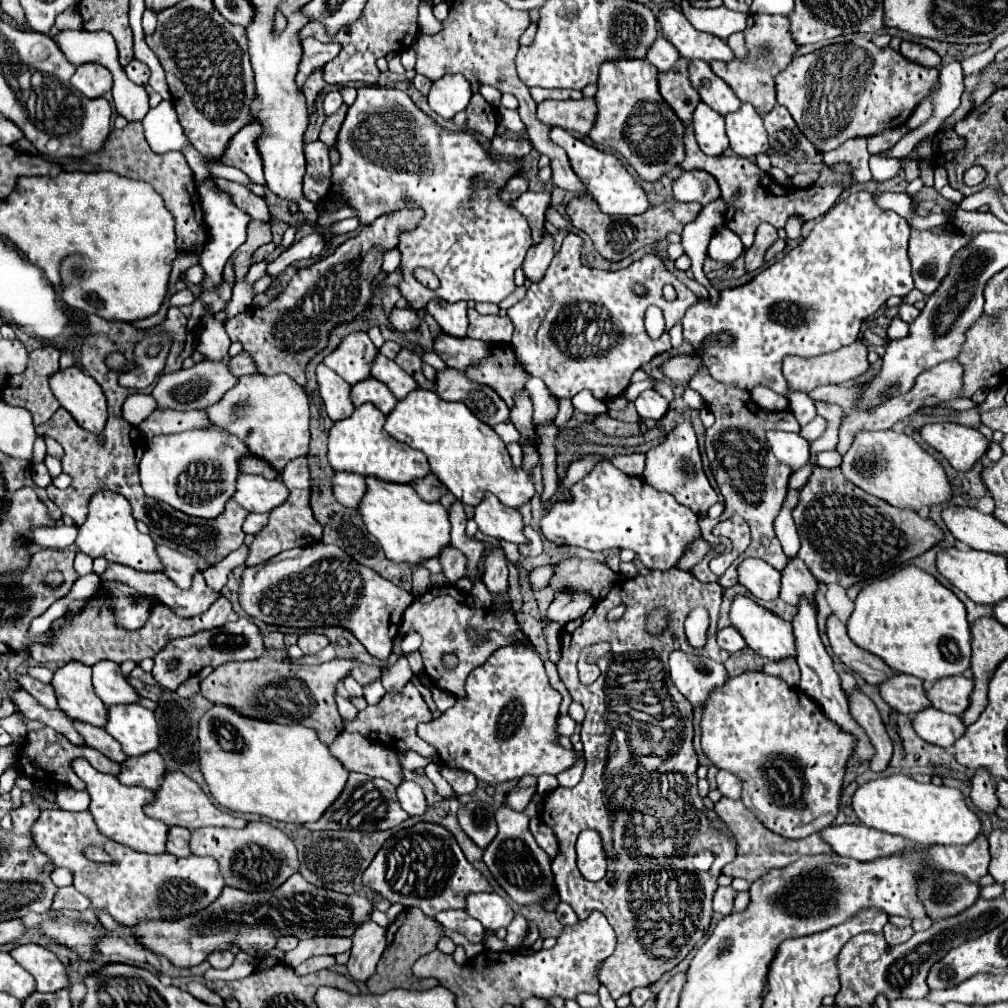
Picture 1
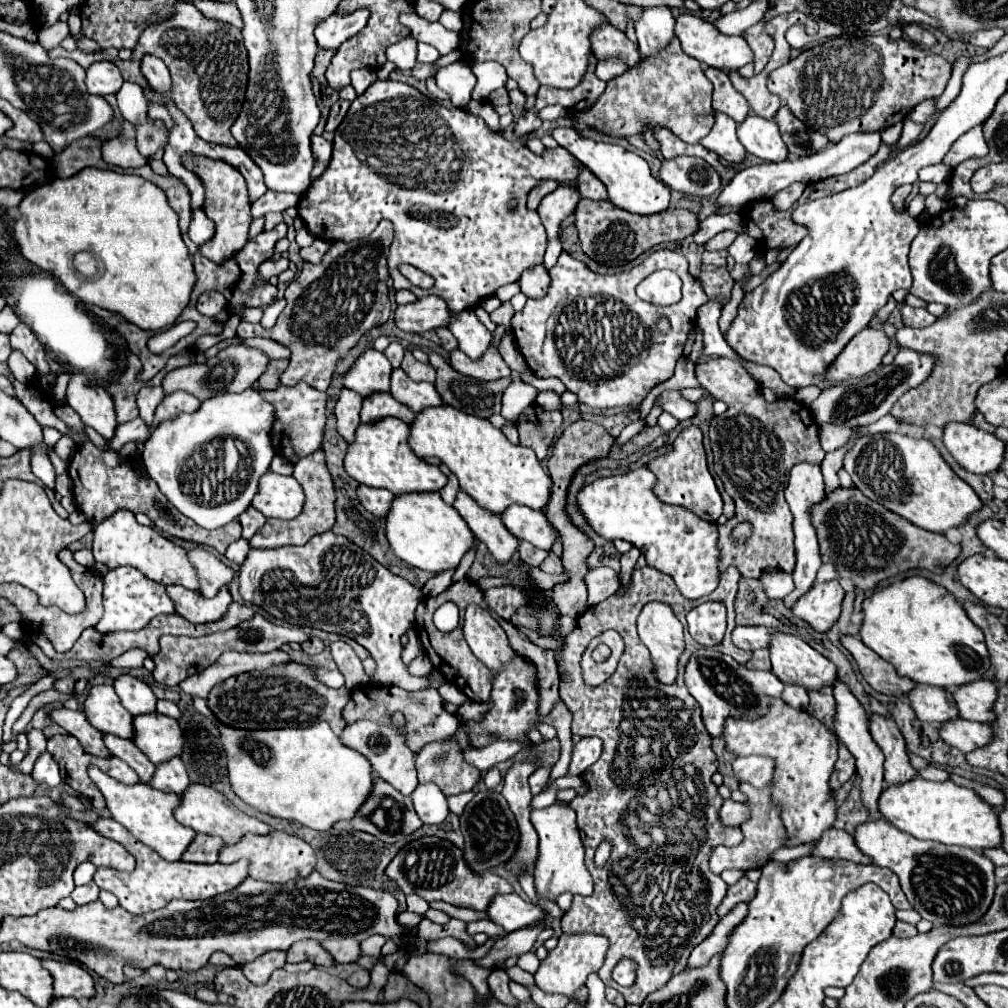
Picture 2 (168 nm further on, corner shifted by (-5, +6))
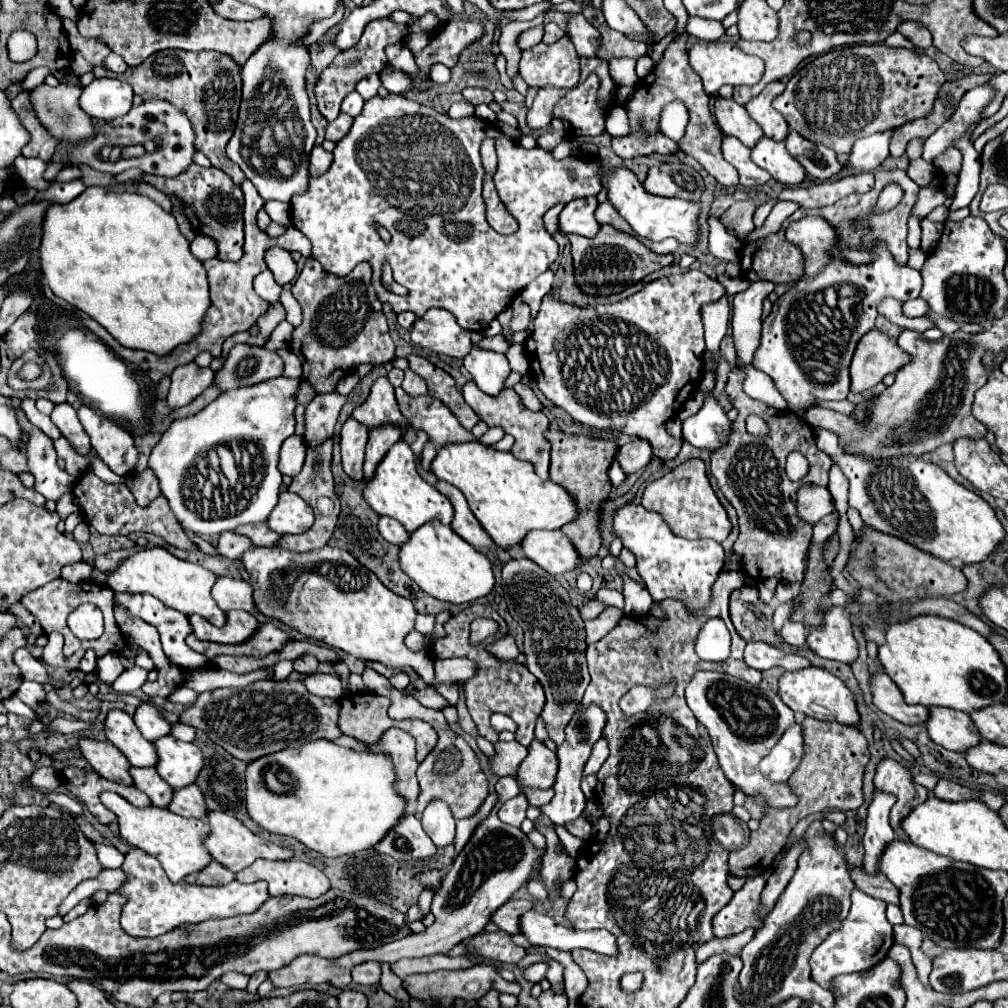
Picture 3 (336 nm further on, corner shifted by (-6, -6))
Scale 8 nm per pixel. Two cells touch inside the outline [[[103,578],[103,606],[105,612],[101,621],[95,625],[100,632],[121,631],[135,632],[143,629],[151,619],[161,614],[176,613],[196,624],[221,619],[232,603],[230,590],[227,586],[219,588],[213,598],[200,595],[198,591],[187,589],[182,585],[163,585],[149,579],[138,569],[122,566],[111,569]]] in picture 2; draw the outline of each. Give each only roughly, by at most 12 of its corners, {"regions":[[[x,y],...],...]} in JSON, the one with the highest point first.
{"regions":[[[135,567],[102,578],[96,631],[135,632],[176,613],[166,586]],[[167,585],[175,612],[189,622],[221,619],[232,603],[227,586],[213,598]]]}

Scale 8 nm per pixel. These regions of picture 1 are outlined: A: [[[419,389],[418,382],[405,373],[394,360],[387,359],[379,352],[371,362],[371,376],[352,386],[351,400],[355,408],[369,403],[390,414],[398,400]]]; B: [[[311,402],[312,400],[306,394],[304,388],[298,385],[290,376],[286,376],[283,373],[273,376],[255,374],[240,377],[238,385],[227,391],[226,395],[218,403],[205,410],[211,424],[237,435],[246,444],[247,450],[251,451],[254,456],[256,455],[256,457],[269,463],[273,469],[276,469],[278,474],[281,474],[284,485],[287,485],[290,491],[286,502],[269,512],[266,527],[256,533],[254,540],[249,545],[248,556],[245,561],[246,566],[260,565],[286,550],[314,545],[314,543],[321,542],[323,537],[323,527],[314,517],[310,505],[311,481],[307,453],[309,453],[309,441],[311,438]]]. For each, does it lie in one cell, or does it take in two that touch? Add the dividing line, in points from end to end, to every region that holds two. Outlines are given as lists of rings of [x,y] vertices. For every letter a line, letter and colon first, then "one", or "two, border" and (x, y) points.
A: two, border (370, 376), (379, 380), (399, 399)
B: two, border (306, 457), (298, 456), (292, 459), (282, 469), (281, 473)

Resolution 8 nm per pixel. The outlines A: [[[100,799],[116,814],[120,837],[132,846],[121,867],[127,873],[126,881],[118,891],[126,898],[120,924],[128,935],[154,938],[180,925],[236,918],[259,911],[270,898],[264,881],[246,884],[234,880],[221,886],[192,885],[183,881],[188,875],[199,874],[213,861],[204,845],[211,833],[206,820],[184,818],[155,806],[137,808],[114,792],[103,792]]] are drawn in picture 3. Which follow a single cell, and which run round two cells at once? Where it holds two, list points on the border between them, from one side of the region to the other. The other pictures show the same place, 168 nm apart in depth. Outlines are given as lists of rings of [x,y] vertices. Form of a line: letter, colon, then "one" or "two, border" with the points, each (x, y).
A: two, border (132, 846), (136, 846), (151, 854), (174, 883), (182, 881)

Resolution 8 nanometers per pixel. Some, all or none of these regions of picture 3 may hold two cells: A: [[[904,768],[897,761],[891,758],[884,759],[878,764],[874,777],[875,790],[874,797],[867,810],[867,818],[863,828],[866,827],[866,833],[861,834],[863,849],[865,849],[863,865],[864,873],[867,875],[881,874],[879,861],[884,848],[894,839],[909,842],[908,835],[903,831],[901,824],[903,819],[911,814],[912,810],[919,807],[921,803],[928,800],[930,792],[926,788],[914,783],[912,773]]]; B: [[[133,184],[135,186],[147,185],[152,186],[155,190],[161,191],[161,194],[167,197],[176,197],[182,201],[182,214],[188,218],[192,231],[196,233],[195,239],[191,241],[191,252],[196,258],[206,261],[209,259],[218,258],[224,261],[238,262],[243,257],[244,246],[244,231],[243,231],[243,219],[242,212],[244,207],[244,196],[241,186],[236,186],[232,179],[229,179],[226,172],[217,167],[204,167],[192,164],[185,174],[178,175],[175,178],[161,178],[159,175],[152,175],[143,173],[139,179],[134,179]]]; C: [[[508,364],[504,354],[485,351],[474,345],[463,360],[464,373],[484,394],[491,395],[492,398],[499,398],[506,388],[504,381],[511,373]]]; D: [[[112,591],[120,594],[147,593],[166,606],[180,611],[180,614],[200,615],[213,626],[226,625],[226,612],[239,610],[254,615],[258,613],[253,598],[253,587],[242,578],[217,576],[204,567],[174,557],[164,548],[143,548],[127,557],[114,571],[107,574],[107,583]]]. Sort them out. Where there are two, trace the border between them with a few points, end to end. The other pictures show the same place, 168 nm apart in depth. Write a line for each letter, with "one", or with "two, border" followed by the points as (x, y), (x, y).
A: two, border (875, 790), (889, 793), (894, 799), (889, 810), (888, 821), (895, 838)
B: two, border (196, 236), (198, 234), (205, 234), (210, 237), (216, 245), (217, 257)
C: one
D: two, border (218, 576), (210, 593), (215, 602), (225, 612)

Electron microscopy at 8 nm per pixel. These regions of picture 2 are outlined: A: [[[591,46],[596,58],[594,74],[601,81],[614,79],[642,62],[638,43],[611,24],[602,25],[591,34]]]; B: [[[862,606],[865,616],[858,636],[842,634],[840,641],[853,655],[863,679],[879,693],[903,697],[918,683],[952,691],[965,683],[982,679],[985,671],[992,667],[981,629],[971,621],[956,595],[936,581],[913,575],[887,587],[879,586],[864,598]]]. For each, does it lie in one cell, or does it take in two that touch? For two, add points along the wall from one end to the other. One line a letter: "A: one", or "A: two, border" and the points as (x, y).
A: two, border (597, 61), (604, 58), (617, 57), (628, 69)
B: two, border (858, 636), (862, 642), (884, 658), (898, 674), (907, 676), (914, 684)

